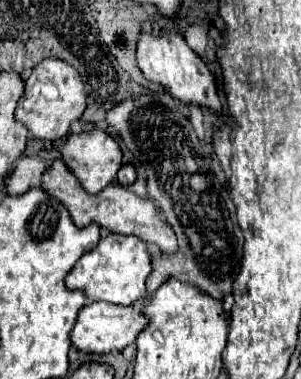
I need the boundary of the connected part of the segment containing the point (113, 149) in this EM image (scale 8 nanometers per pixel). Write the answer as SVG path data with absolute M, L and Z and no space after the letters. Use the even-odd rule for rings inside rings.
M100 128L80 132L80 134L70 134L64 146L60 148L60 154L64 164L70 168L70 172L80 180L84 190L90 194L98 194L102 188L116 182L116 172L122 166L122 150L118 142Z

